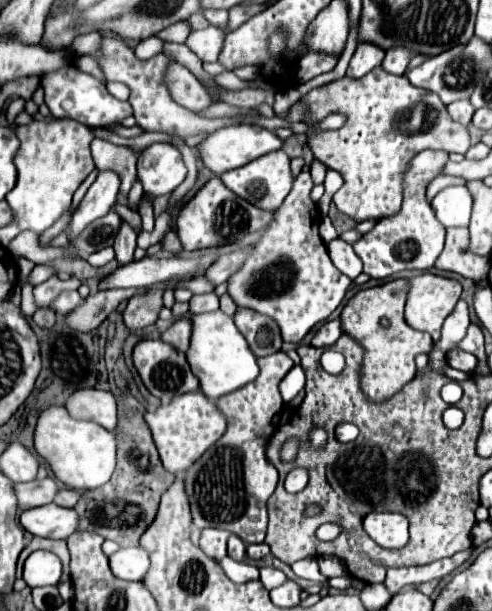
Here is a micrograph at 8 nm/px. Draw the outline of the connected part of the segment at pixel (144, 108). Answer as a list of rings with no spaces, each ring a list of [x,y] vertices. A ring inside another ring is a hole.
[[[102,38],[102,52],[104,52],[104,56],[98,60],[98,64],[102,66],[106,80],[122,82],[130,88],[130,92],[132,92],[130,106],[134,108],[134,118],[142,130],[176,132],[176,136],[190,136],[190,134],[198,134],[198,132],[214,132],[214,130],[230,124],[230,118],[216,118],[216,120],[200,118],[194,112],[186,110],[184,106],[178,106],[170,98],[170,94],[162,82],[162,74],[164,74],[166,66],[170,64],[170,58],[166,58],[164,54],[156,54],[154,58],[150,58],[146,62],[138,60],[134,56],[134,50],[128,48],[120,38]]]

